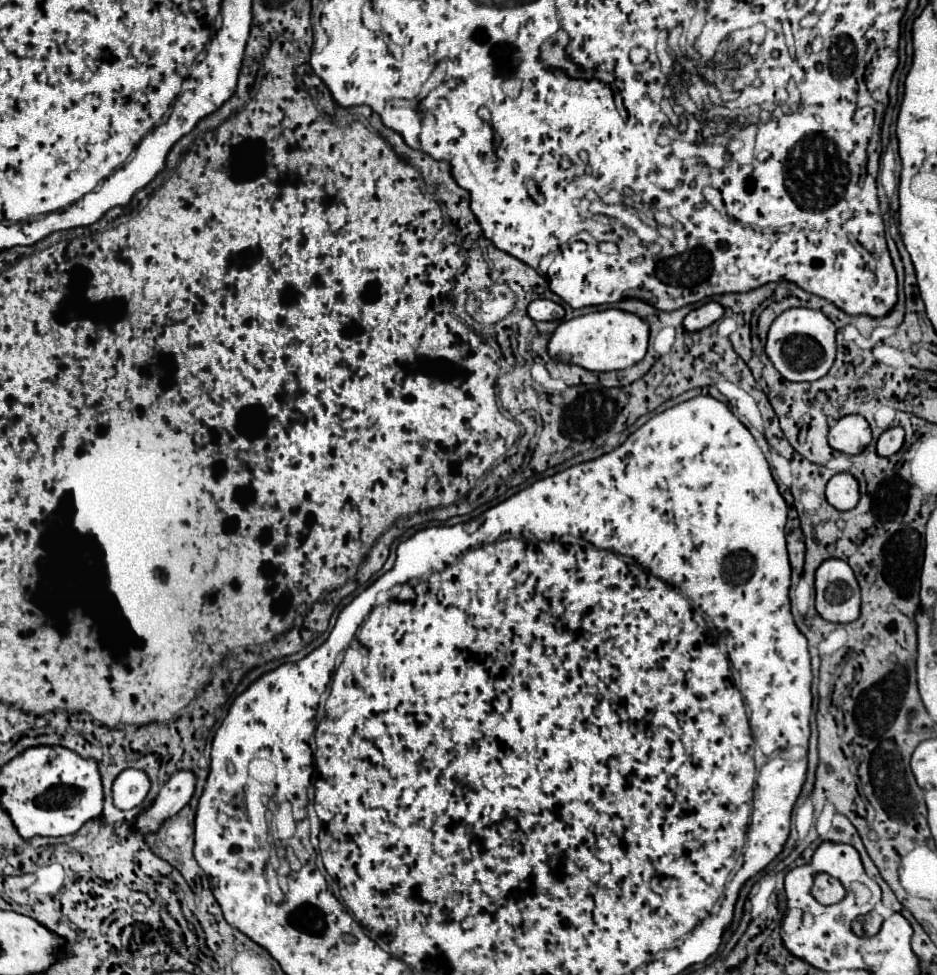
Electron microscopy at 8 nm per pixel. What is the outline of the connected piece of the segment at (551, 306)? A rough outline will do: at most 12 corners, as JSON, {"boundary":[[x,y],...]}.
{"boundary":[[550,299],[528,305],[534,321],[562,321],[564,309]]}

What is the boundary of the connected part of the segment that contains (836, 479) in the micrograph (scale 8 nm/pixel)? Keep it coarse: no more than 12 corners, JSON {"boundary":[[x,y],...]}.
{"boundary":[[836,473],[826,485],[826,499],[838,511],[854,509],[858,481]]}

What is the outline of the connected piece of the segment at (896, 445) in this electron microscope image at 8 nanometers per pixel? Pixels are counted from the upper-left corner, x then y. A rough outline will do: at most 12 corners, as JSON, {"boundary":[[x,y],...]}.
{"boundary":[[888,427],[880,435],[876,451],[890,457],[904,443],[902,427]]}

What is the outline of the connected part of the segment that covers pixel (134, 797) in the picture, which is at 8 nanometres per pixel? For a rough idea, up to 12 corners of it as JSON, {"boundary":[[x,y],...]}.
{"boundary":[[126,769],[112,787],[114,805],[134,809],[150,791],[144,771]]}

